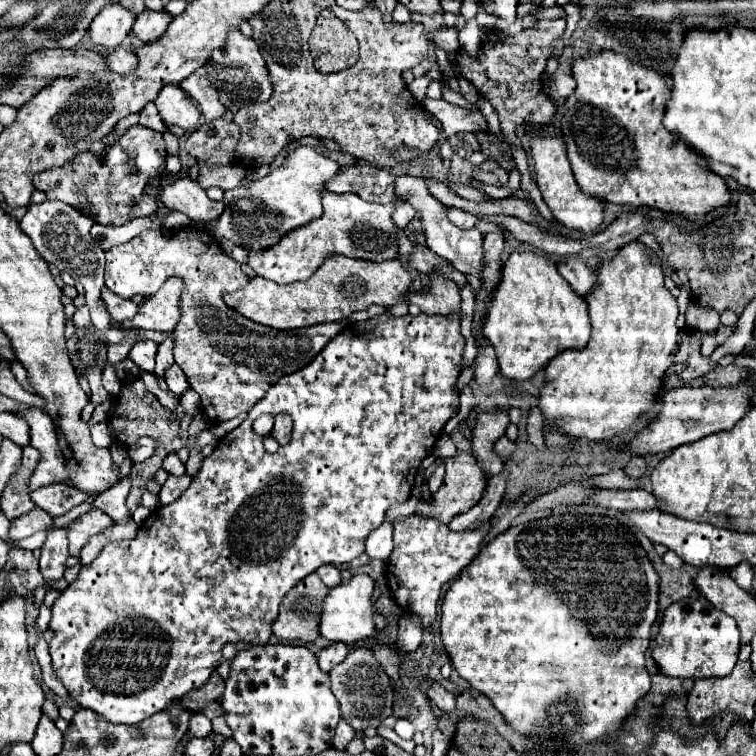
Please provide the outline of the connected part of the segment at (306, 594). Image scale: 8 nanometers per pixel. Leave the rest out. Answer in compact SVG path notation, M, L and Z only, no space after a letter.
M312 573L294 585L280 603L280 615L272 625L274 637L284 643L314 643L320 637L318 619L328 591L330 589L322 583L318 573Z

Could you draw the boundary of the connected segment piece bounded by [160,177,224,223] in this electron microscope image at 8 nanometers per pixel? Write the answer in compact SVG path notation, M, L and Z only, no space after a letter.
M188 177L176 179L174 183L162 187L160 189L160 201L166 207L184 213L192 221L206 221L208 223L212 219L218 219L224 211L222 201L208 199L204 189Z

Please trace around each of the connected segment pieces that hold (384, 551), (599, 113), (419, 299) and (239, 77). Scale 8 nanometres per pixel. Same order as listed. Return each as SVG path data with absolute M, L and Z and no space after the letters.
M384 521L382 527L372 531L370 537L366 539L366 555L370 559L388 561L390 553L392 553L392 523Z
M602 51L588 59L576 59L572 65L572 75L578 85L566 99L562 137L576 183L586 195L616 205L660 209L664 213L682 215L690 221L704 219L708 213L730 205L726 181L708 169L702 155L692 151L682 139L666 131L662 125L666 103L670 99L670 87L662 75L614 51Z
M430 275L430 289L410 293L408 303L418 305L426 315L452 315L460 309L460 293L450 279Z
M230 31L228 43L224 49L212 53L210 63L204 65L212 85L220 91L220 101L226 107L242 107L246 103L264 103L272 95L272 81L266 69L266 61L260 53L260 47L254 39L246 39L240 31Z

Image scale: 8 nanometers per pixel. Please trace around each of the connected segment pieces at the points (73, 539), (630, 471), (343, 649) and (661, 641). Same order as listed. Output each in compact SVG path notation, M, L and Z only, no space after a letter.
M92 509L90 513L86 513L86 515L78 517L76 521L72 521L70 527L68 527L70 555L78 557L80 549L90 541L90 537L102 533L110 525L114 525L114 521L106 513L102 513L100 509Z
M634 457L624 465L624 473L630 479L640 479L646 473L646 459L644 457Z
M332 643L332 645L324 647L324 649L320 649L320 651L316 653L316 659L318 659L320 669L322 669L324 673L330 673L332 667L336 667L338 663L342 663L342 659L346 659L348 651L350 651L348 645L342 645L342 643Z
M688 597L672 603L662 617L656 635L652 657L658 669L668 677L700 679L700 677L726 677L734 669L740 651L740 633L726 613L712 607L706 597Z

